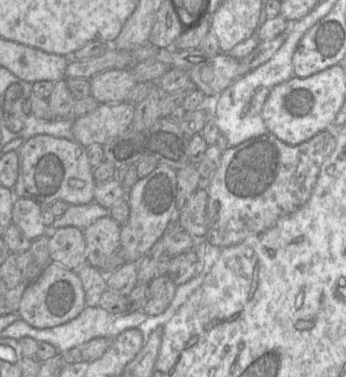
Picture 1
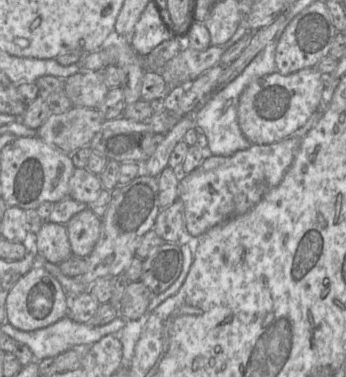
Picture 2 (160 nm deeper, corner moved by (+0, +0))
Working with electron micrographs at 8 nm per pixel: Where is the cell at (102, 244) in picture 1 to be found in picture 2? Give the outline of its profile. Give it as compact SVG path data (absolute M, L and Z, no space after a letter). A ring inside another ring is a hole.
M90 209L75 214L66 224L73 256L86 258L100 236L101 220Z

